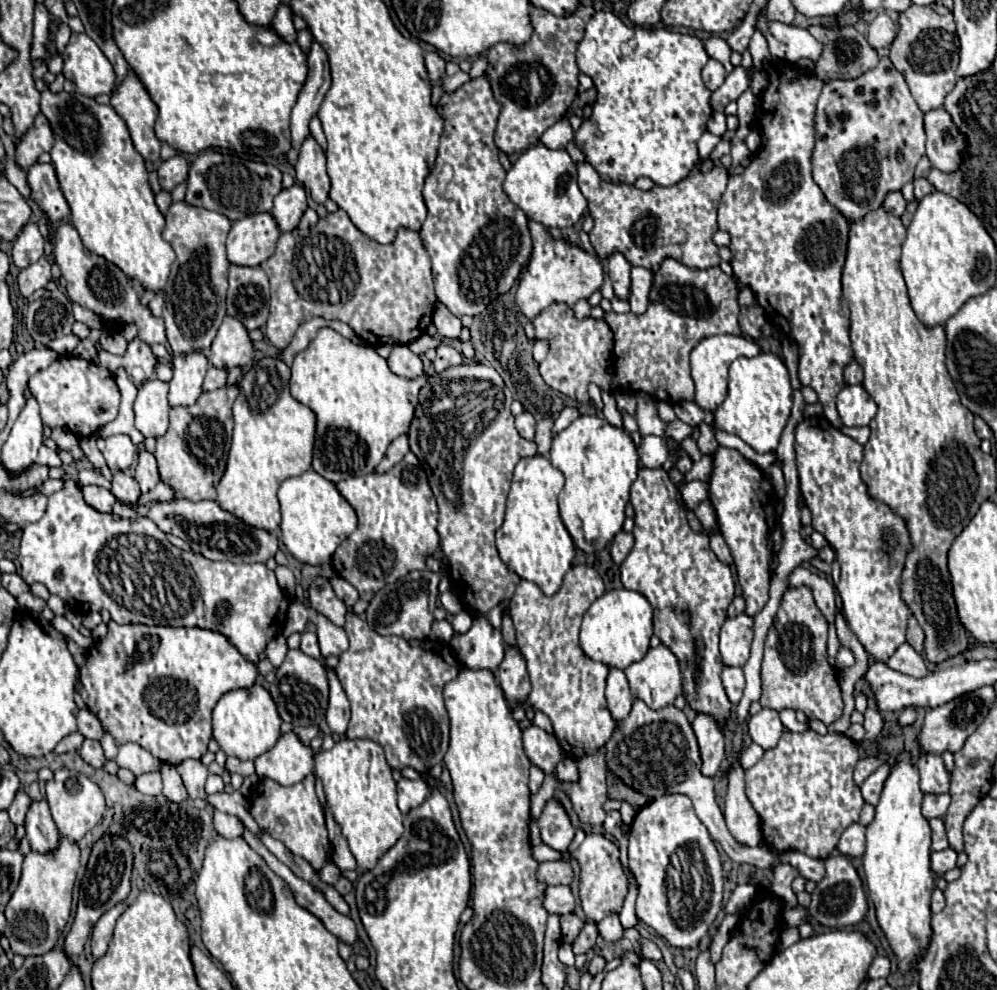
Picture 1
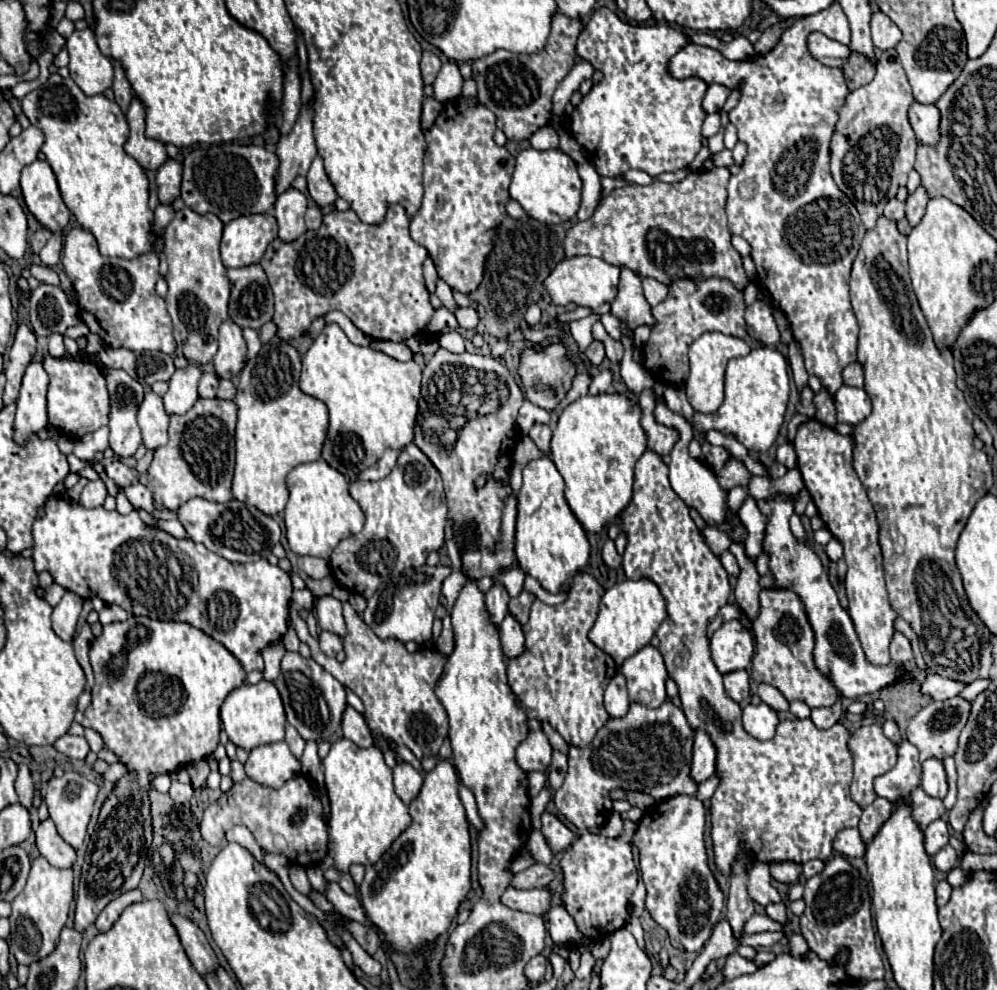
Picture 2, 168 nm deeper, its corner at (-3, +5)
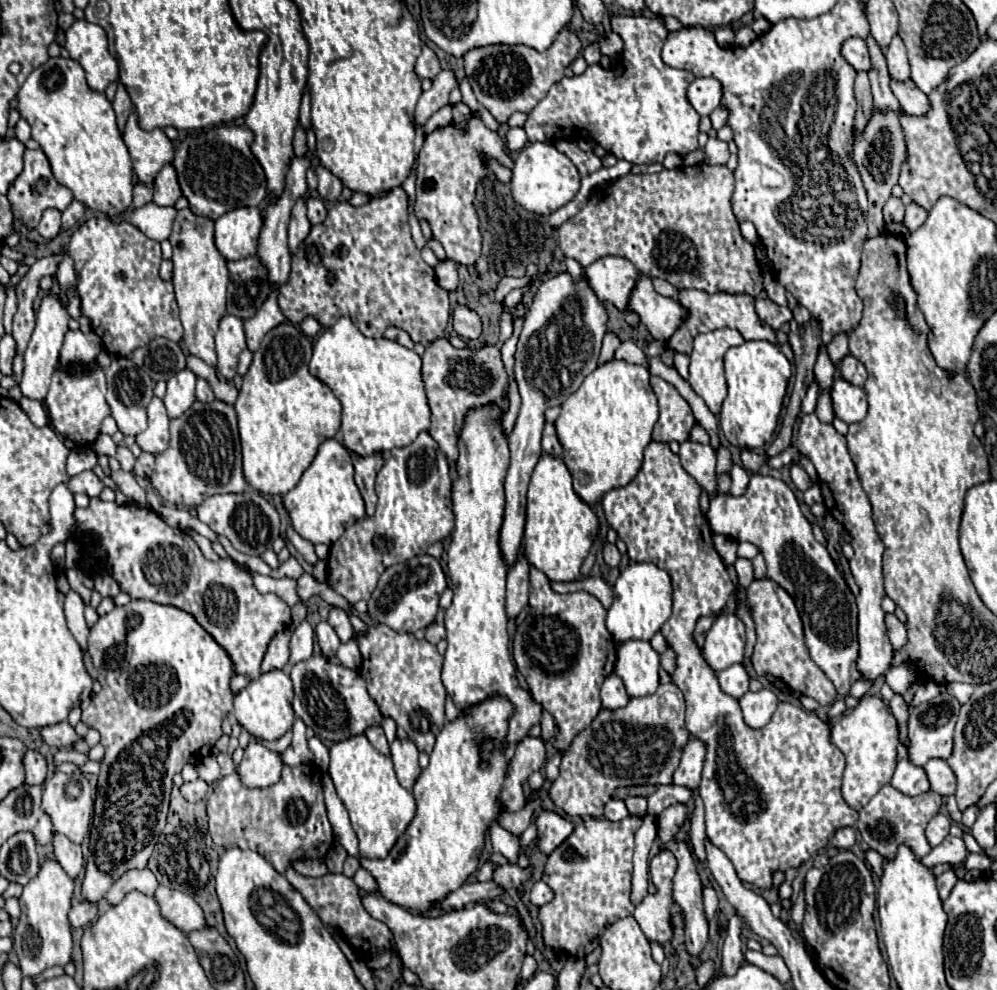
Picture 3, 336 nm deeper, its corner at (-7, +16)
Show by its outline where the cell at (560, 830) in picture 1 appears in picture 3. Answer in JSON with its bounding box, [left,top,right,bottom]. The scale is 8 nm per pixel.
[535,810,573,854]

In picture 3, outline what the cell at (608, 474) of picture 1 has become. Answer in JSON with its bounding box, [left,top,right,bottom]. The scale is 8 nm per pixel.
[555,360,659,506]

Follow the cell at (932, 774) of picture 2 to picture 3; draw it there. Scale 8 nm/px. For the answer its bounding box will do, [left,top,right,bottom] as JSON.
[925,758,955,796]

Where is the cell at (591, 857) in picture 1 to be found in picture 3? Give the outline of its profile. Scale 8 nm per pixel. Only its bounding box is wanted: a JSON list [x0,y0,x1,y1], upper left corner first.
[539,816,641,958]

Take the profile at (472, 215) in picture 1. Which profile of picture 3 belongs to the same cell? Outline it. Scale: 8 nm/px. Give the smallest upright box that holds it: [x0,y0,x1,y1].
[415,116,513,266]

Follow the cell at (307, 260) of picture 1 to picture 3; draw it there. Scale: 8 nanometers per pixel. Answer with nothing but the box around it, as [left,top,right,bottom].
[279,188,451,346]

